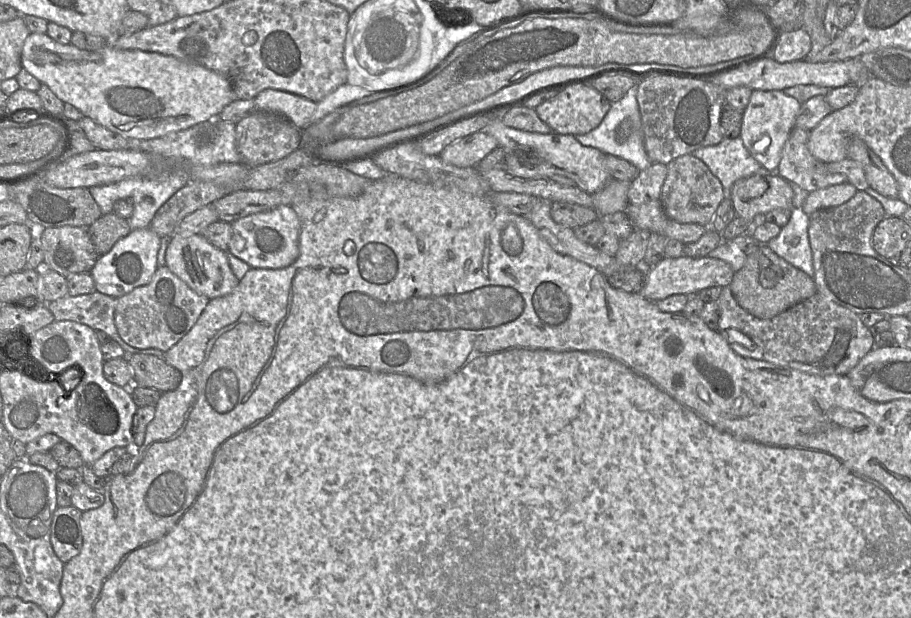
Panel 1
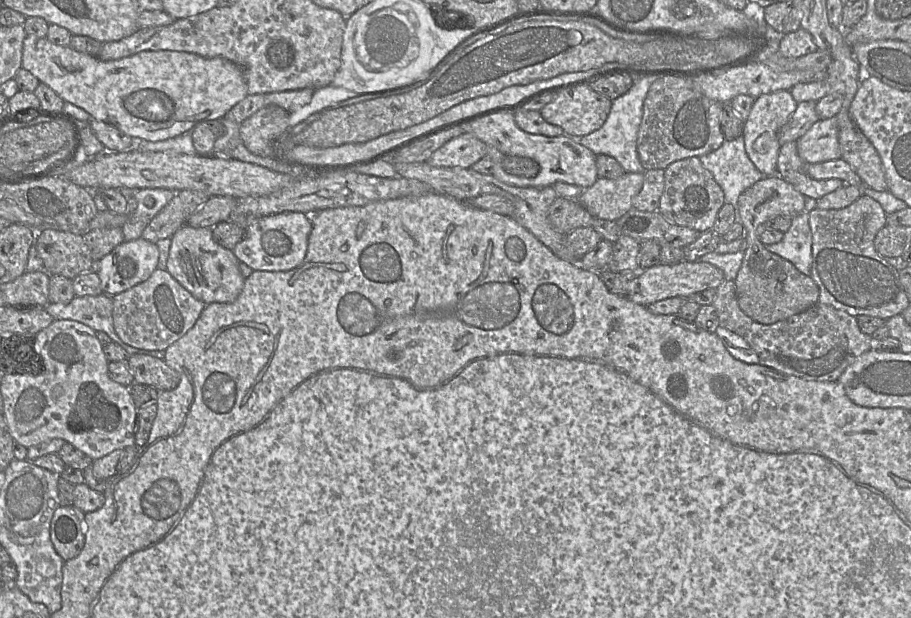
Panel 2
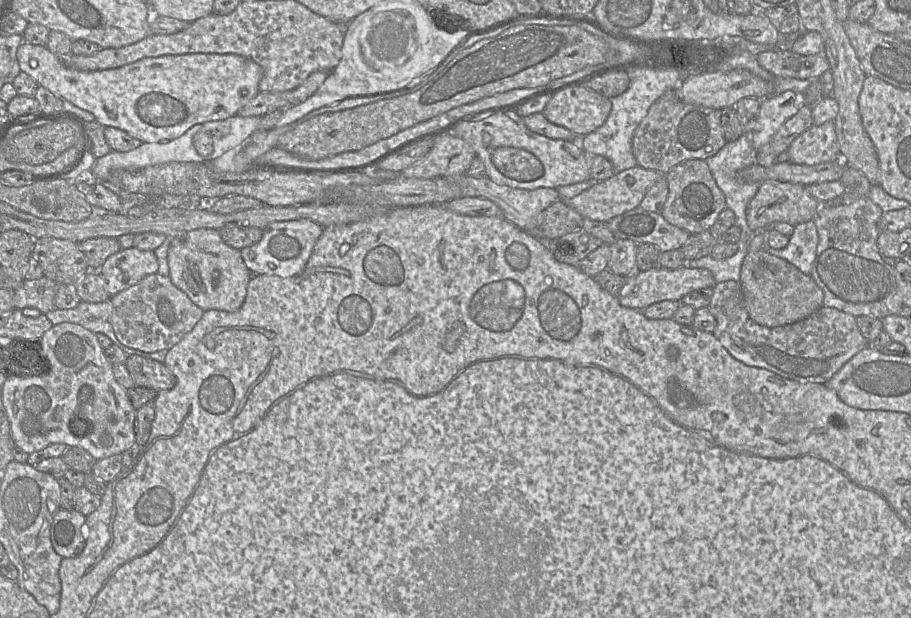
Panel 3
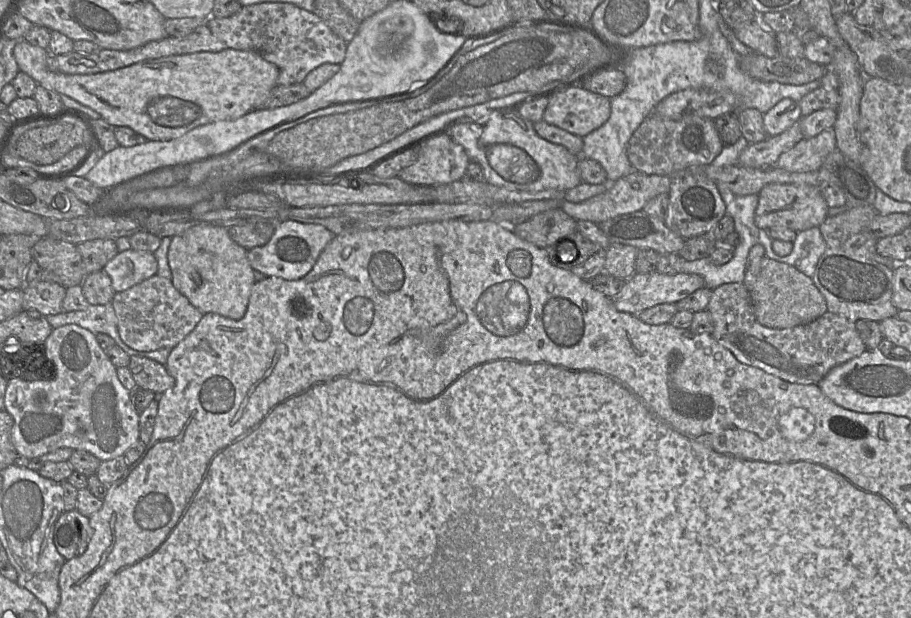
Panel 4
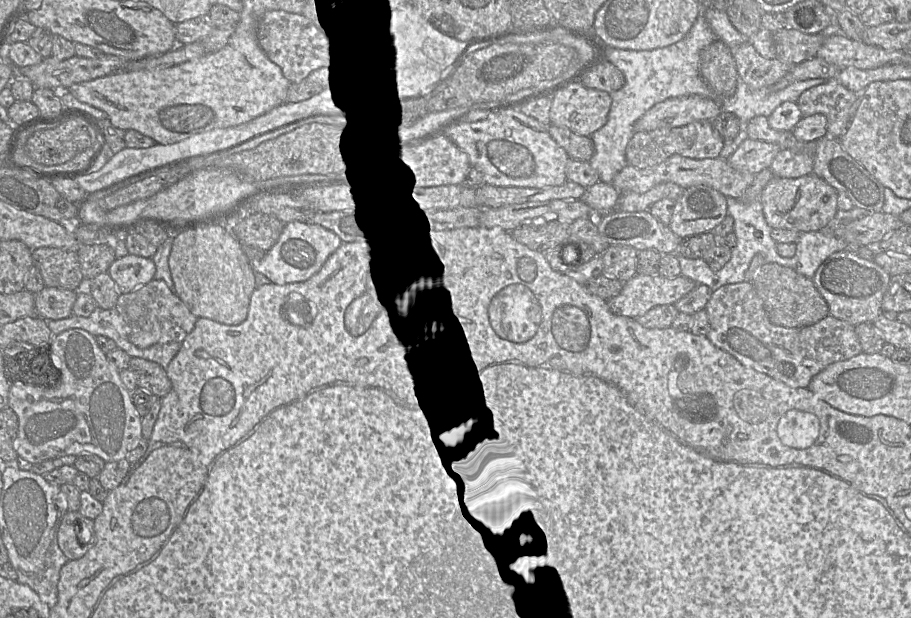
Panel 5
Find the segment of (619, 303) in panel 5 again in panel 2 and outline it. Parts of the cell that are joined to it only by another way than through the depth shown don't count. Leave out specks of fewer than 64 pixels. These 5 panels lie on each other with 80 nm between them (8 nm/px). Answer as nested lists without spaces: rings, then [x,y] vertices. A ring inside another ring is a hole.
[[[683,260],[677,264],[672,264],[672,265],[666,265],[660,263],[651,268],[640,270],[637,273],[635,279],[633,280],[633,284],[631,285],[627,295],[622,295],[622,296],[628,297],[634,303],[647,306],[654,302],[671,297],[681,297],[687,299],[696,292],[709,288],[717,289],[717,287],[720,286],[724,281],[725,278],[723,272],[719,268],[707,262],[700,262],[700,261],[689,262],[687,260]]]

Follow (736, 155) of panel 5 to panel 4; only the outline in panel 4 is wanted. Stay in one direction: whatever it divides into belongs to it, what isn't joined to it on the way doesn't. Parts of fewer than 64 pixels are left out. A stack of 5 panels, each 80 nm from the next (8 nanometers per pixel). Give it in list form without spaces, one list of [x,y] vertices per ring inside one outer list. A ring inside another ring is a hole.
[[[800,120],[774,137],[750,143],[739,155],[737,164],[748,168],[770,168],[775,166],[780,155],[791,149],[803,138]]]

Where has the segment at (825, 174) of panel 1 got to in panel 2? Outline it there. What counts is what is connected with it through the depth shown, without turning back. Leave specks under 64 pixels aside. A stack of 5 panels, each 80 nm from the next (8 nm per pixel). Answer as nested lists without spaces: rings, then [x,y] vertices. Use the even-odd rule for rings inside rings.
[[[796,141],[780,148],[776,174],[806,198],[817,200],[845,185],[840,179],[815,180],[805,172],[806,164],[798,155]]]

